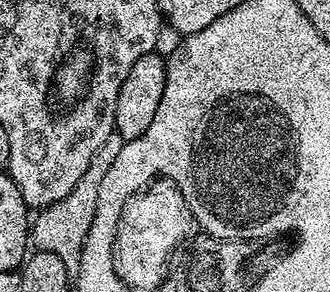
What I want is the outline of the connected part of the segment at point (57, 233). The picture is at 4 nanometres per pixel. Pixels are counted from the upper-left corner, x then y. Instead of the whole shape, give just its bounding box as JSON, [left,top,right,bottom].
[31,133,125,273]

